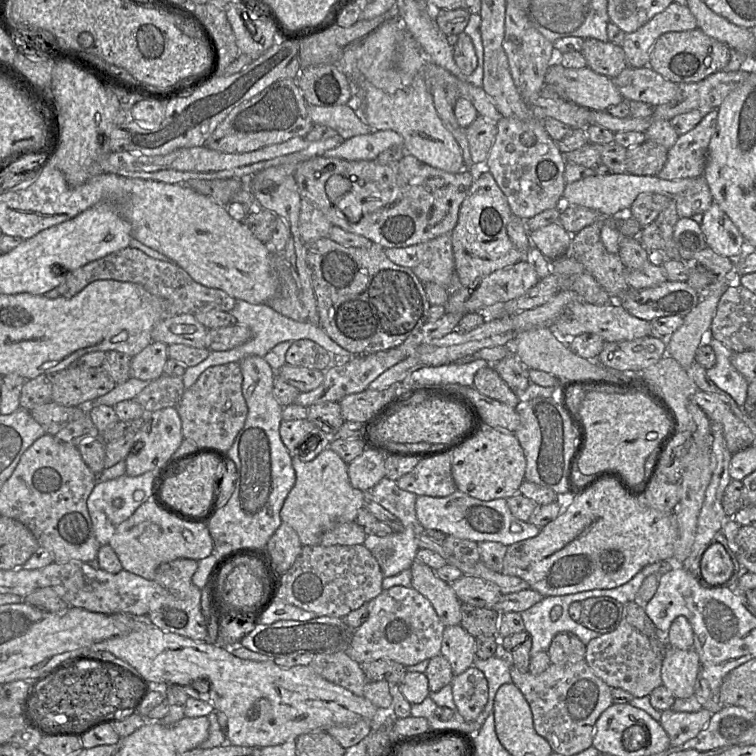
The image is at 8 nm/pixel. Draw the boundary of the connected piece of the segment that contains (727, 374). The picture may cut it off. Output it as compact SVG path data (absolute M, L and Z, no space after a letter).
M710 336L704 343L708 343L713 348L716 356L715 365L706 370L708 378L719 389L730 395L739 407L743 408L749 383L731 363L734 352Z

